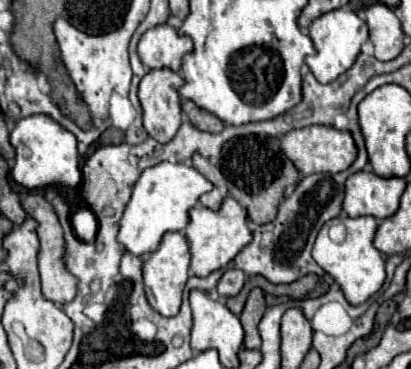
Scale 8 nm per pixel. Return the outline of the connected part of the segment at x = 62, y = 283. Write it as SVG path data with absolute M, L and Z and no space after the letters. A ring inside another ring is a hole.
M41 191L23 193L21 203L25 205L25 211L39 223L39 227L37 227L37 235L39 235L39 241L41 241L39 273L41 273L41 285L43 285L45 299L49 299L53 303L61 303L61 305L73 301L73 297L77 295L77 277L67 269L65 259L63 259L63 255L65 255L65 239L63 239L63 229L61 229L57 211L53 209L53 205L45 199L45 195Z

